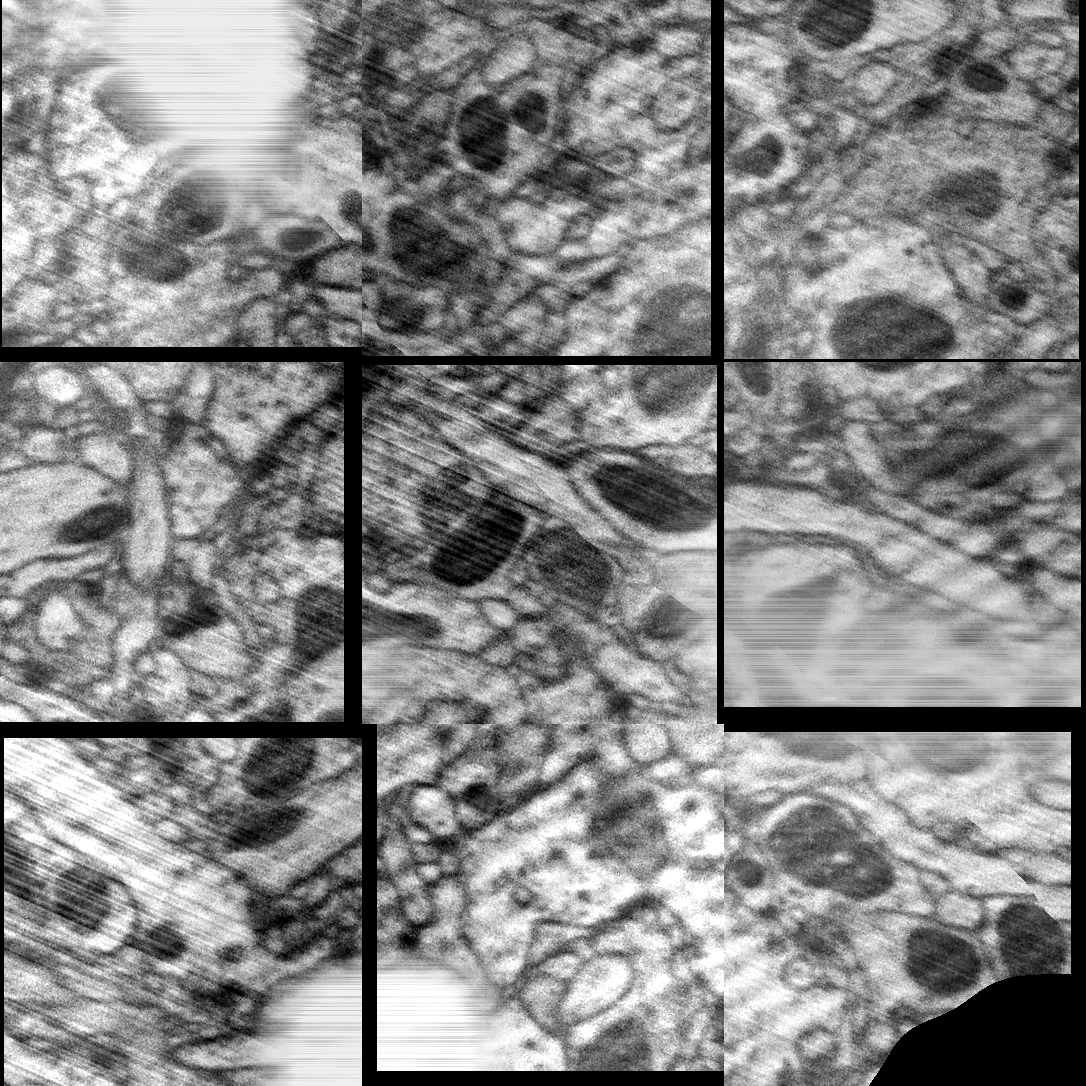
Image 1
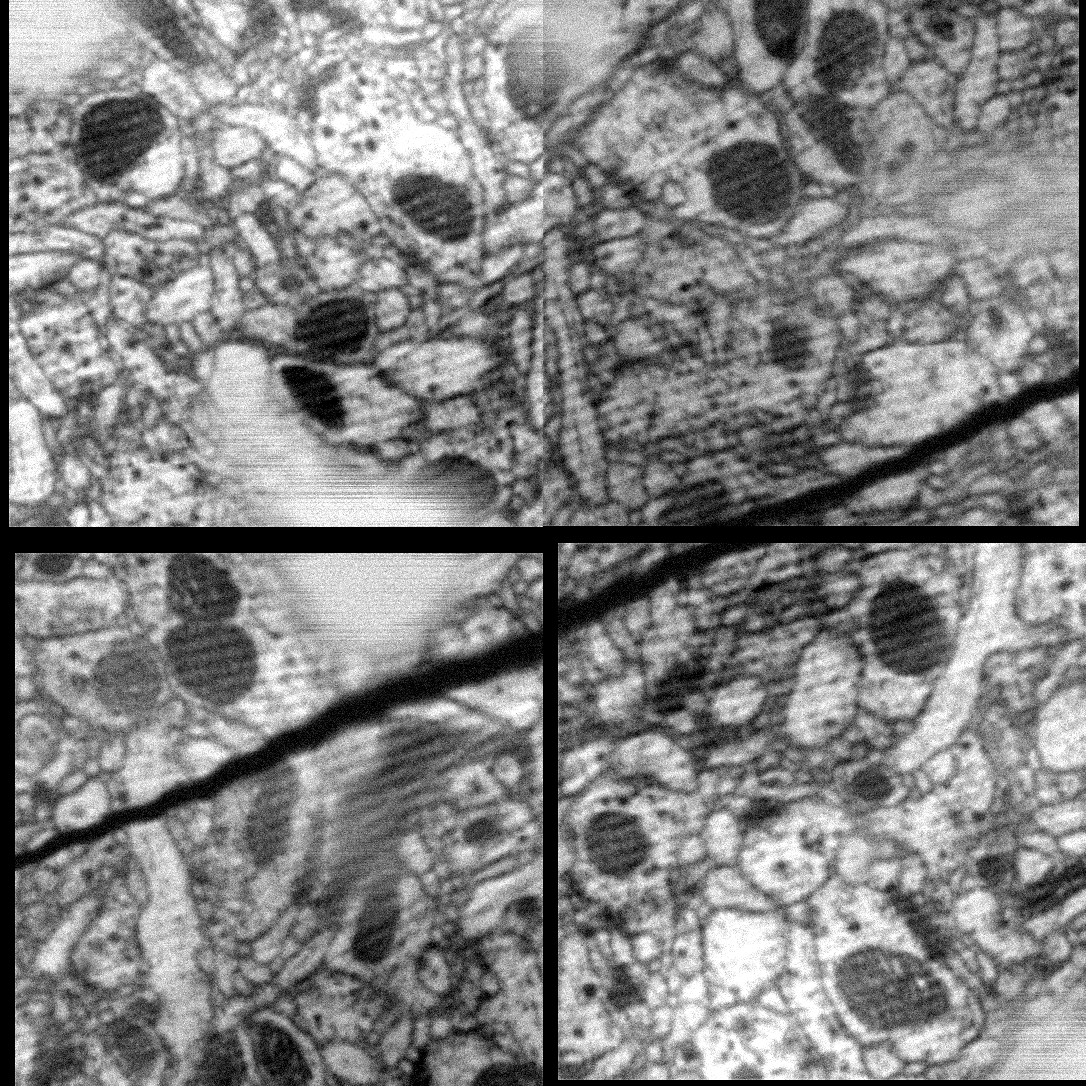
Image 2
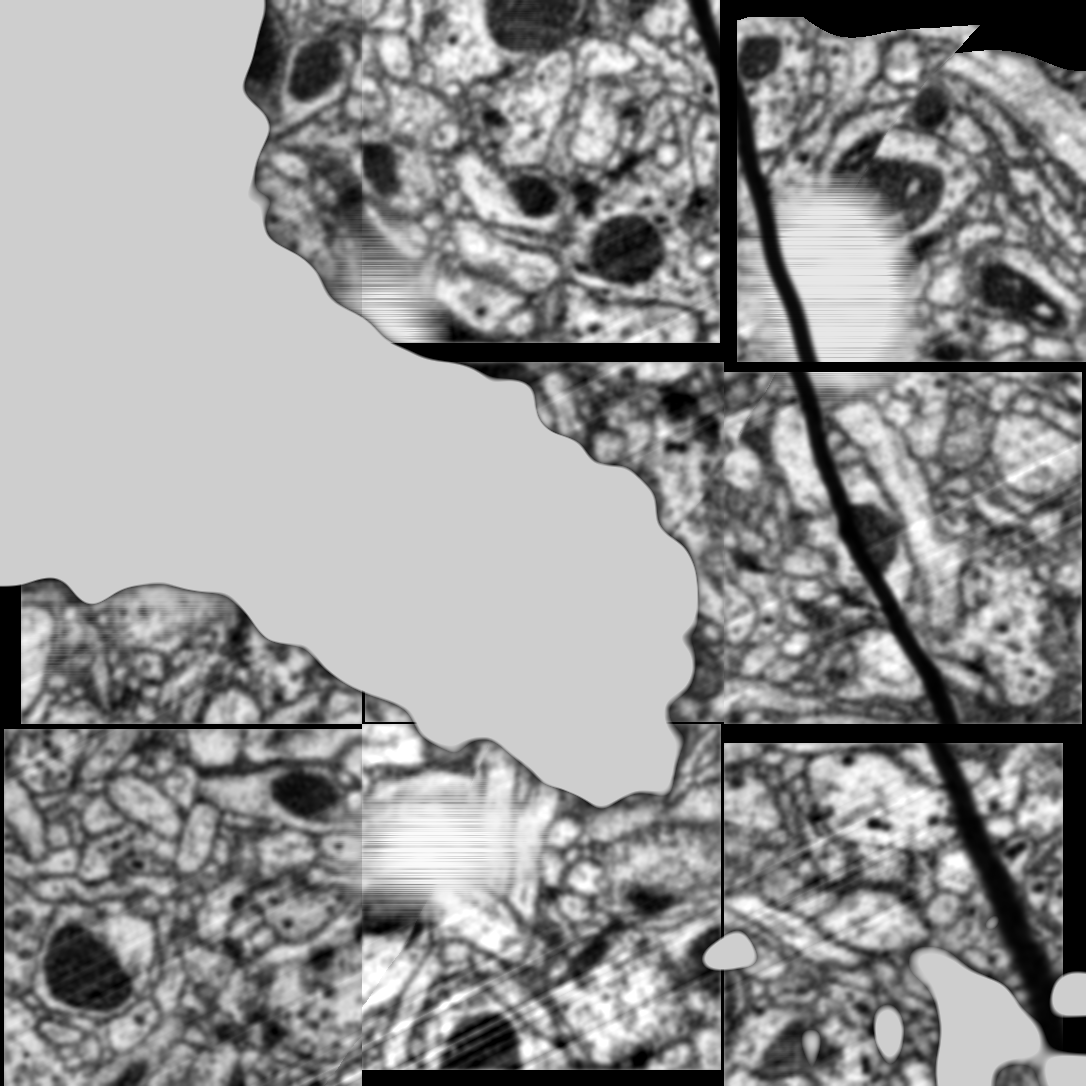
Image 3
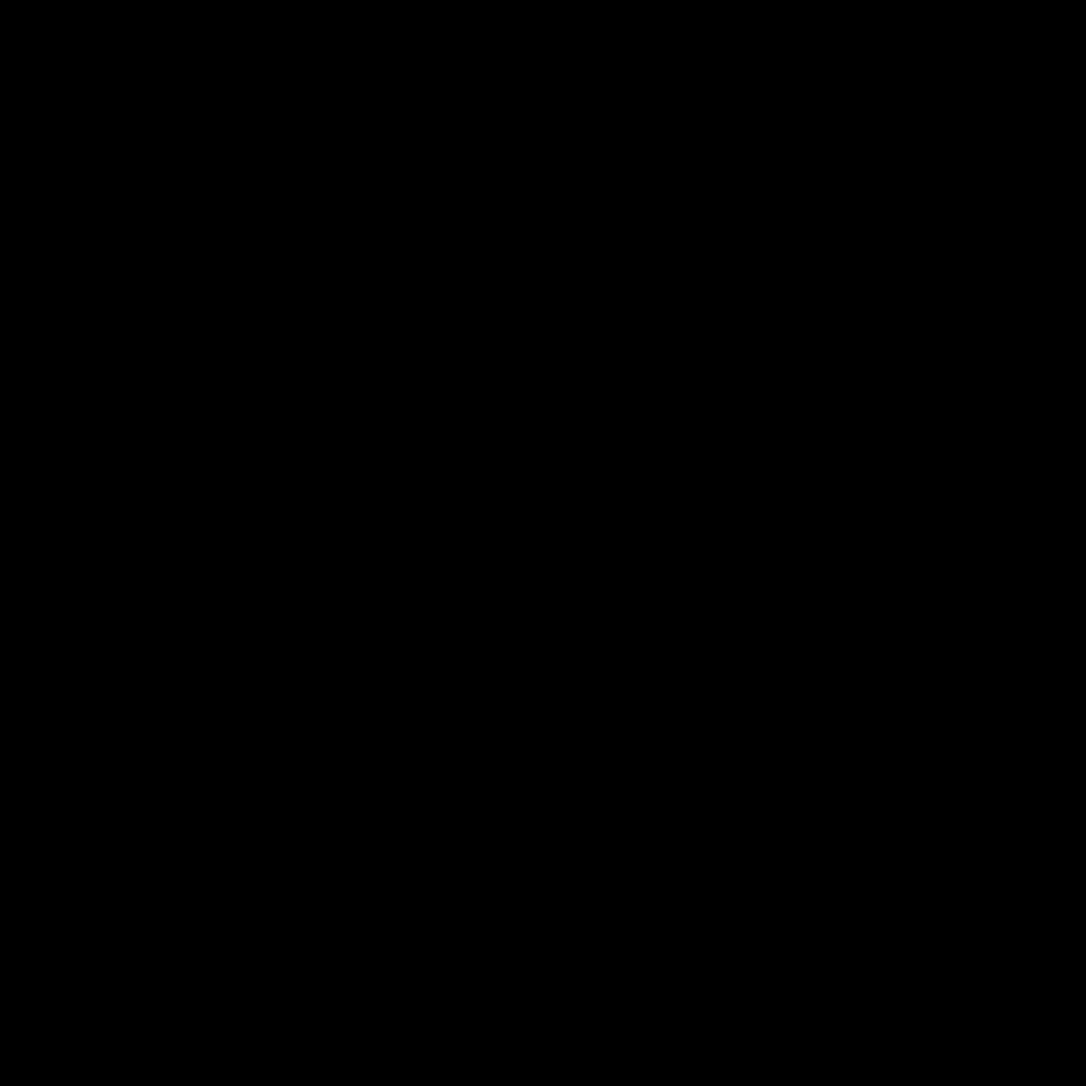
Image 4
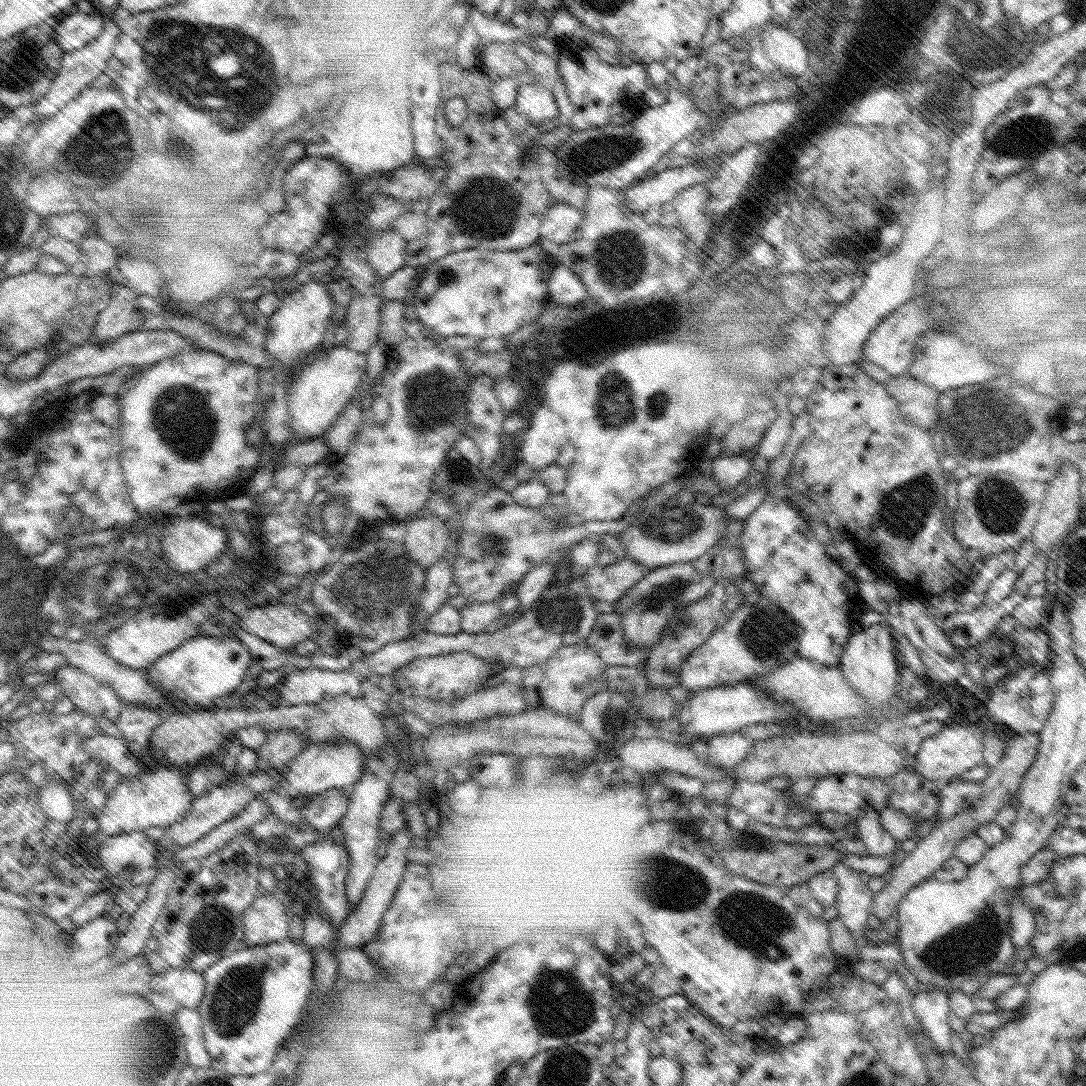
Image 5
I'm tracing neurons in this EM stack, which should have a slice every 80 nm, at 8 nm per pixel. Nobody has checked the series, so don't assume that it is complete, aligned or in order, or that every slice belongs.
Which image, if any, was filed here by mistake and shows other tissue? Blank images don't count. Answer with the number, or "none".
1

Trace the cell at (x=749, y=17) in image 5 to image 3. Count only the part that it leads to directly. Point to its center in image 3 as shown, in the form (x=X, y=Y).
(x=392, y=50)

